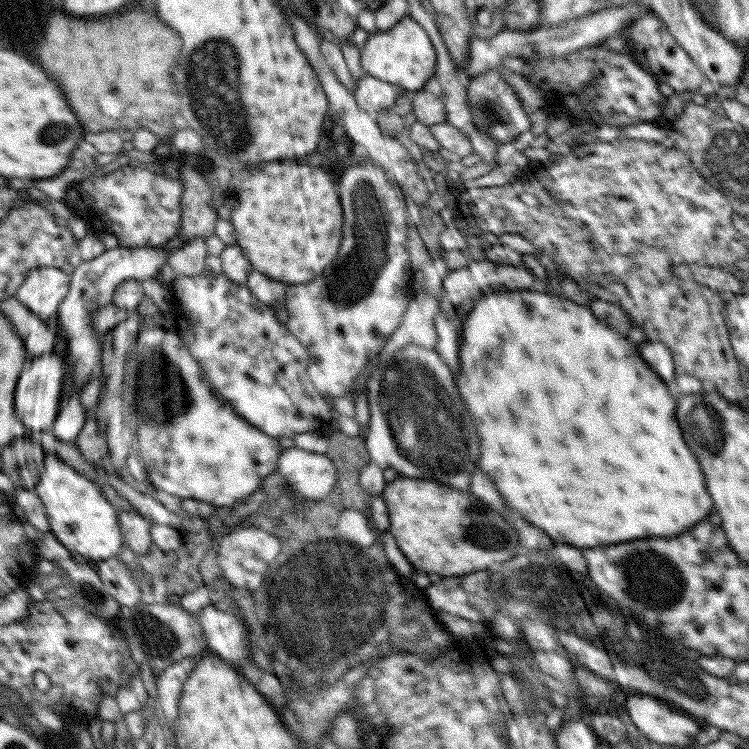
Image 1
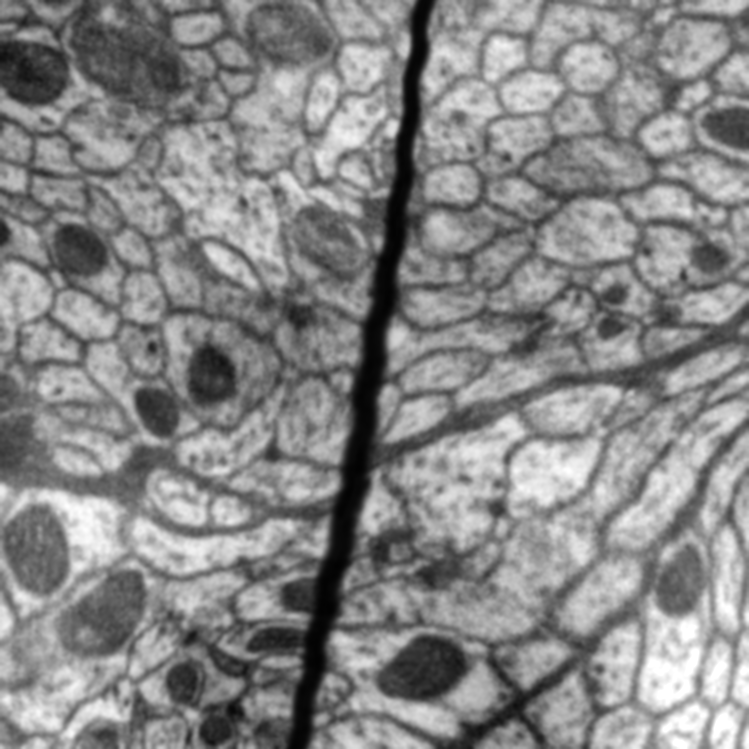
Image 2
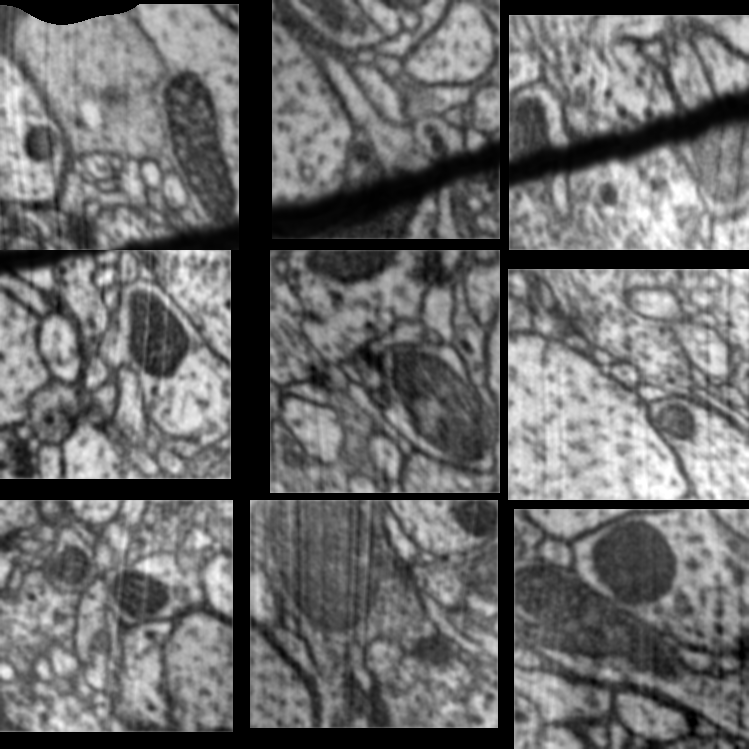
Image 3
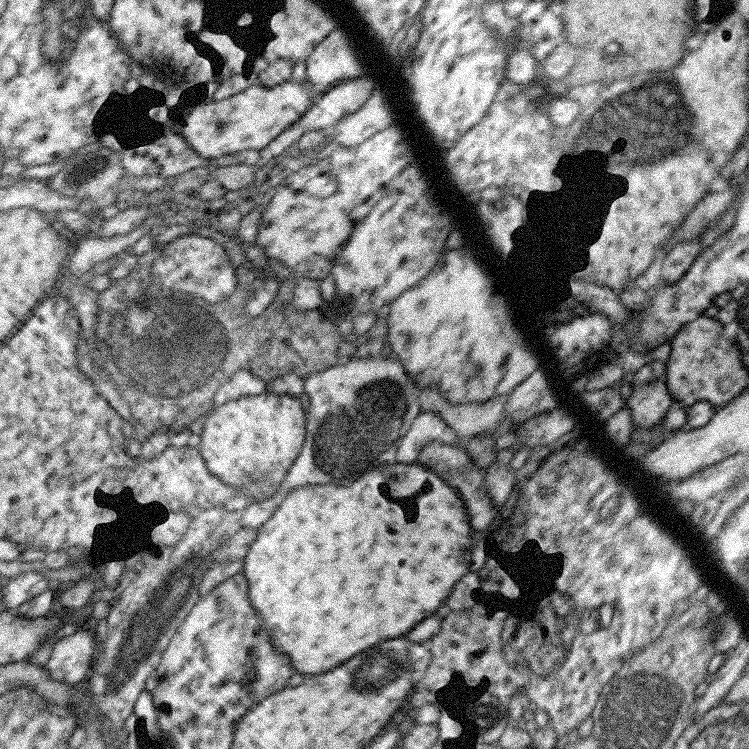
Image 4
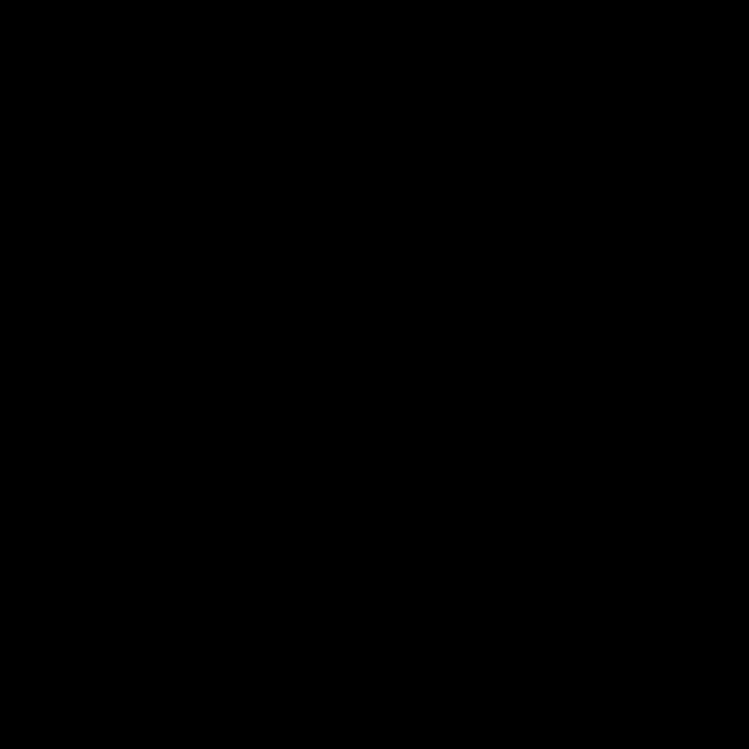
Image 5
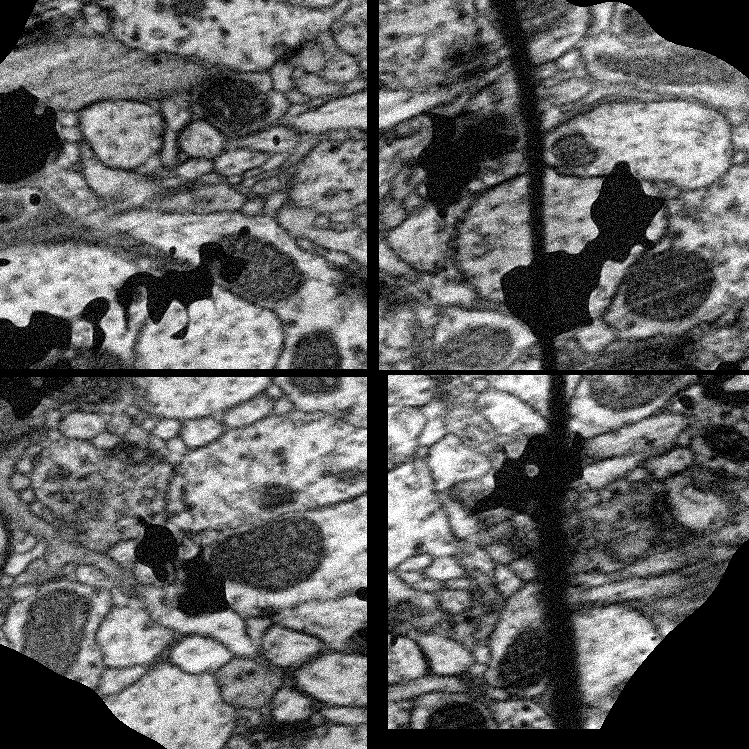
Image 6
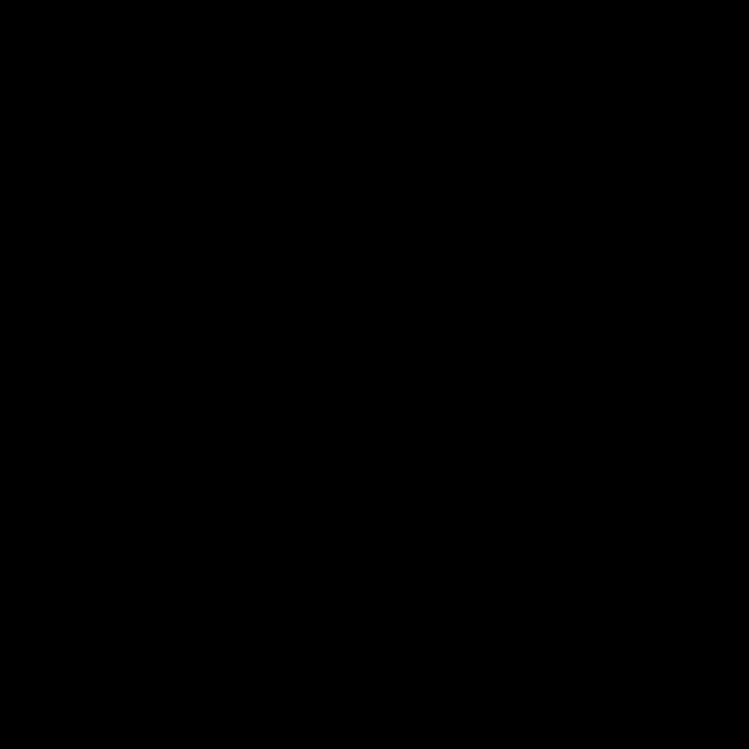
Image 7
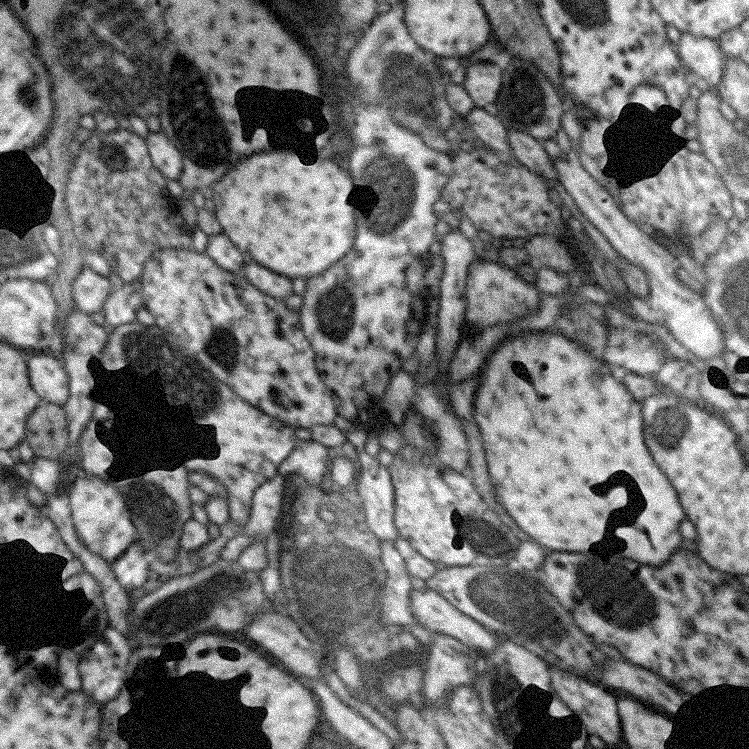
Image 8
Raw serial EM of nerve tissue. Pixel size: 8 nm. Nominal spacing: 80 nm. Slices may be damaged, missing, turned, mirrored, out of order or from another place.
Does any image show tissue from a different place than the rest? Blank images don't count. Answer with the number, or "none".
2

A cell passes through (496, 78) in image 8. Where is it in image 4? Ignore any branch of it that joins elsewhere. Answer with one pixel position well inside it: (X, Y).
(649, 402)

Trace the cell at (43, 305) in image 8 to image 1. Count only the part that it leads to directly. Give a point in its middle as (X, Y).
(46, 288)

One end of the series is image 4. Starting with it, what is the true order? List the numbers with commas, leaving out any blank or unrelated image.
4, 1, 3, 6, 8

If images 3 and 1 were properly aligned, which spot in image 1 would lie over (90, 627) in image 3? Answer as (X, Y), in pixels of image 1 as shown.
(125, 663)

